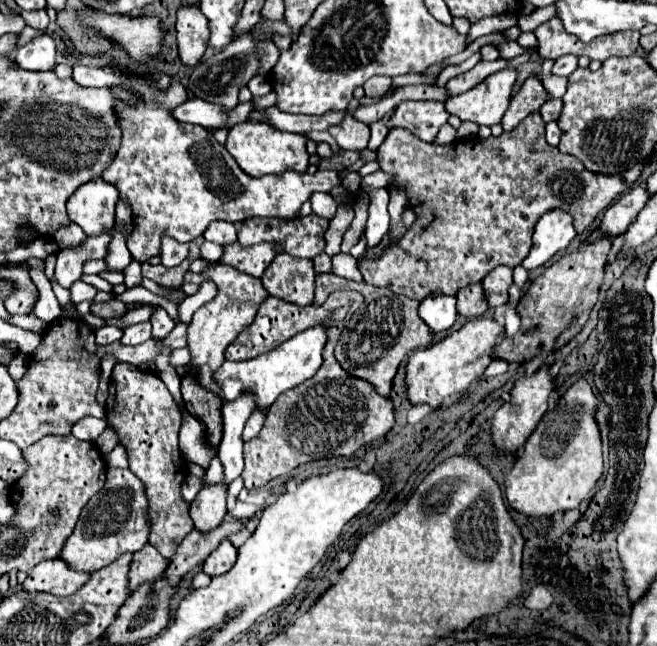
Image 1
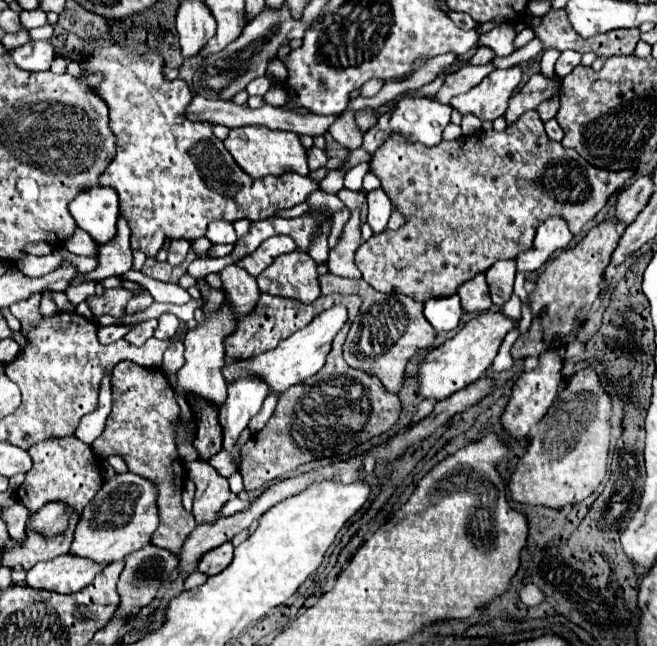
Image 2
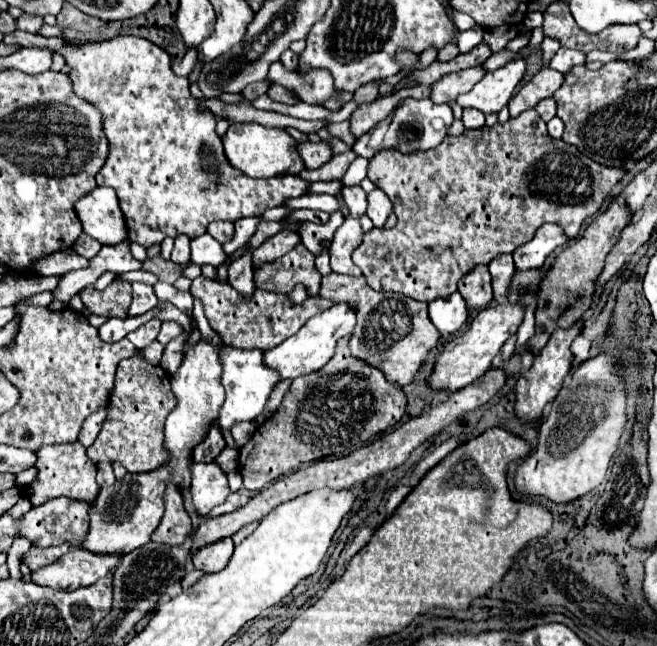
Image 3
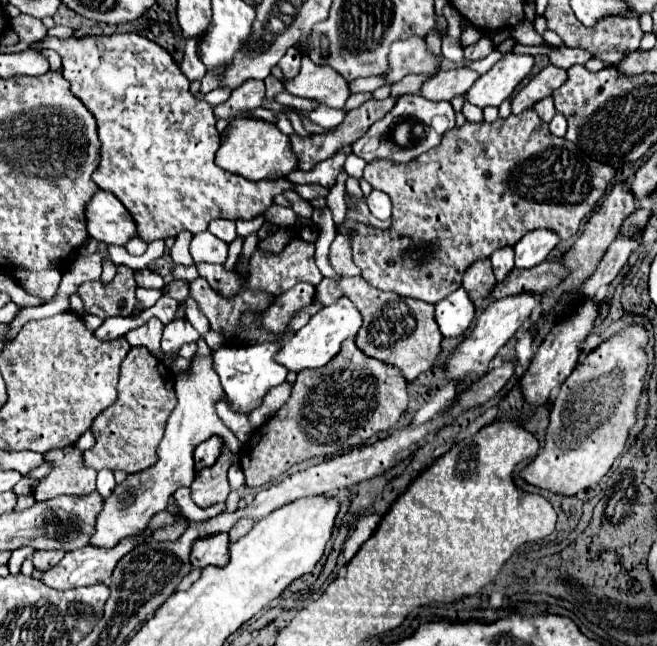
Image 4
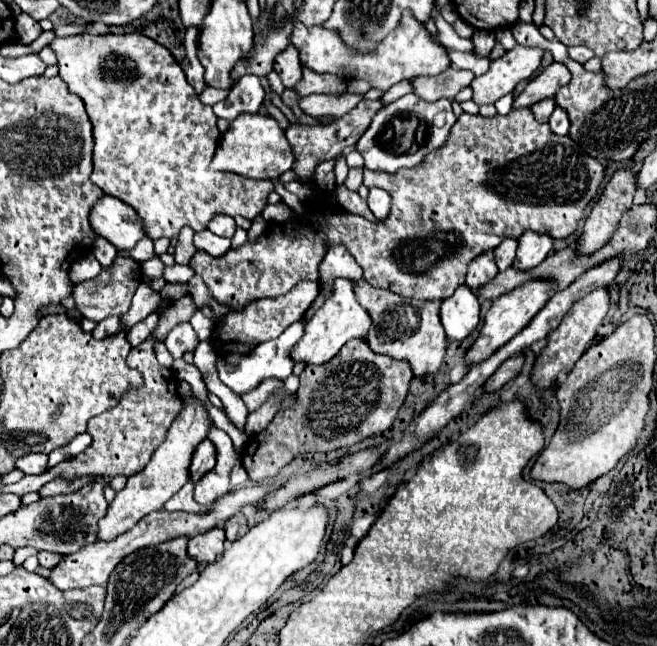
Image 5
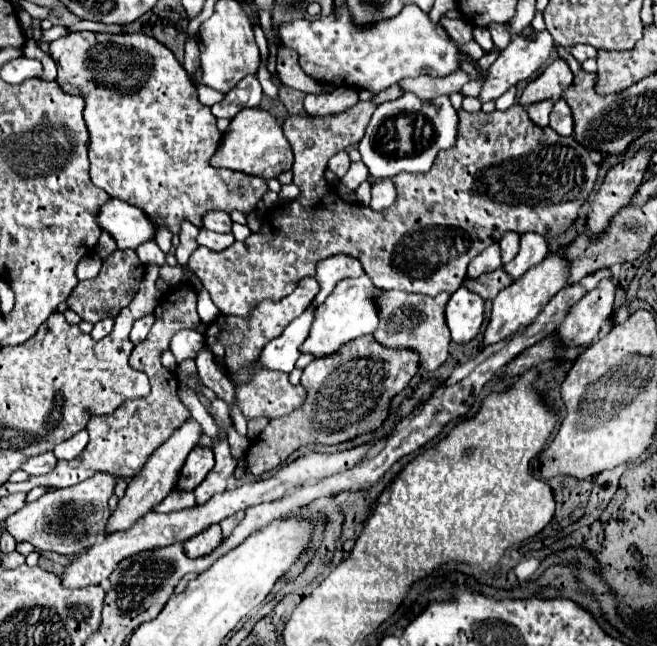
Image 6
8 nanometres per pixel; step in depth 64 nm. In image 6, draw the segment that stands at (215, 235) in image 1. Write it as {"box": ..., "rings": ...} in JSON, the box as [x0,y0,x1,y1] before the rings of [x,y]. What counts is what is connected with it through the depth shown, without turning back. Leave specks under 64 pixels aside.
{"box":[204,212,232,234],"rings":[[[208,212],[204,216],[204,228],[206,230],[212,230],[212,232],[220,232],[220,234],[230,232],[232,230],[230,214],[224,214],[224,212]]]}

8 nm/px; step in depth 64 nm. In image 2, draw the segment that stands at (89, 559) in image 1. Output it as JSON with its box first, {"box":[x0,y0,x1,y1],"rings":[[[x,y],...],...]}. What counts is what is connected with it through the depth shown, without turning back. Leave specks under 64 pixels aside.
{"box":[70,472,156,564],"rings":[[[132,472],[114,474],[108,482],[104,482],[104,486],[98,490],[92,502],[86,504],[76,526],[74,540],[70,544],[70,554],[100,564],[124,560],[128,554],[150,544],[150,536],[156,528],[156,486],[150,480],[140,478]]]}

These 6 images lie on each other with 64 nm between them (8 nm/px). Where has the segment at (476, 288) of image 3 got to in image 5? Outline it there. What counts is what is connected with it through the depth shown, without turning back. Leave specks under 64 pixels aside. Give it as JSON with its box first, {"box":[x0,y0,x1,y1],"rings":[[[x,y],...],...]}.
{"box":[466,250,498,292],"rings":[[[492,250],[484,252],[470,262],[468,274],[466,274],[466,286],[472,288],[472,292],[476,292],[476,288],[482,288],[482,284],[488,284],[488,280],[492,280],[492,276],[496,276],[496,272],[498,272],[498,268],[496,268]]]}

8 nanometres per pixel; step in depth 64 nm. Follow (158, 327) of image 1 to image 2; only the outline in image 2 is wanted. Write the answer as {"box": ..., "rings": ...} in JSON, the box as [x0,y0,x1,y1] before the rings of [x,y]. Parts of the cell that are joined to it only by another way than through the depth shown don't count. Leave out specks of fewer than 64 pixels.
{"box":[154,312,180,338],"rings":[[[164,312],[162,316],[158,316],[158,328],[156,328],[154,336],[156,338],[170,338],[178,330],[178,326],[180,326],[180,320],[174,314]]]}

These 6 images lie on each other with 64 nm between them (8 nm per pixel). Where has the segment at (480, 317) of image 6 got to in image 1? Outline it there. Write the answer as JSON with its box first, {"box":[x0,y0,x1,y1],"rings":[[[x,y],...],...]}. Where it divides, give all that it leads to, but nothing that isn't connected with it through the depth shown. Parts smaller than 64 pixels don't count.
{"box":[418,294,456,332],"rings":[[[444,294],[426,296],[418,306],[418,316],[428,324],[432,332],[444,332],[452,328],[456,320],[456,298]]]}

